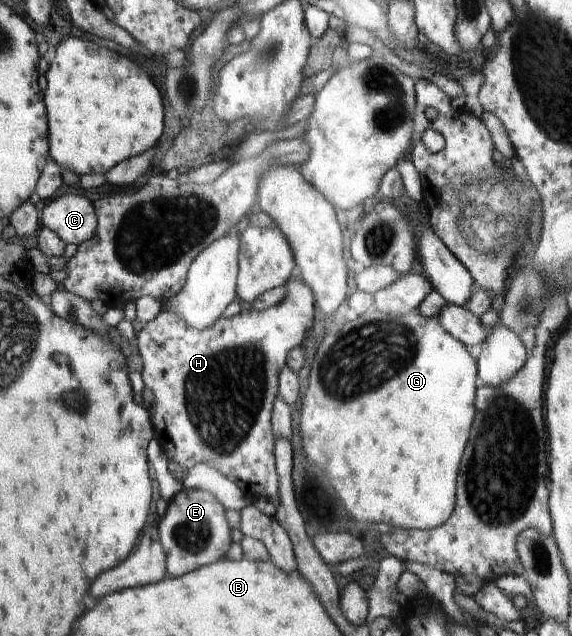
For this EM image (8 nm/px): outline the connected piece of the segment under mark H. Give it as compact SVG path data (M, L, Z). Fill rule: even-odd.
M296 272L289 280L286 280L283 300L279 304L265 310L244 310L231 318L220 316L211 326L205 327L203 330L197 330L195 327L189 326L185 319L181 318L180 314L166 309L163 309L152 321L143 324L138 337L136 337L136 341L138 341L137 348L142 356L142 379L145 386L154 395L154 403L149 411L155 431L154 438L158 440L168 459L172 459L180 467L186 467L186 469L192 469L196 464L212 466L232 480L245 493L246 497L254 502L260 497L269 498L278 493L279 481L273 450L273 443L275 441L271 428L271 413L279 390L280 370L286 366L288 352L295 347L299 347L304 339L304 334L310 331L314 317L314 307L316 307L316 302L310 286Z

